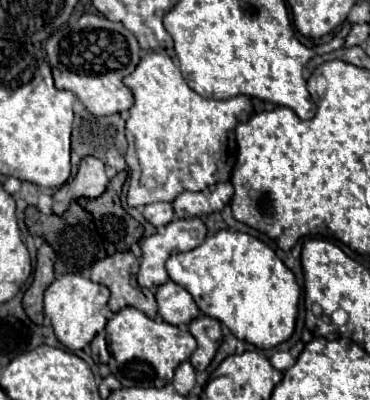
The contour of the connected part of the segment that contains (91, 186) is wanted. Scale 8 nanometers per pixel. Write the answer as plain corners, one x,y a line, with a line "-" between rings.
84,157
80,161
76,177
66,183
74,199
100,197
106,191
106,185
108,185
108,177
104,173
104,163
96,157

